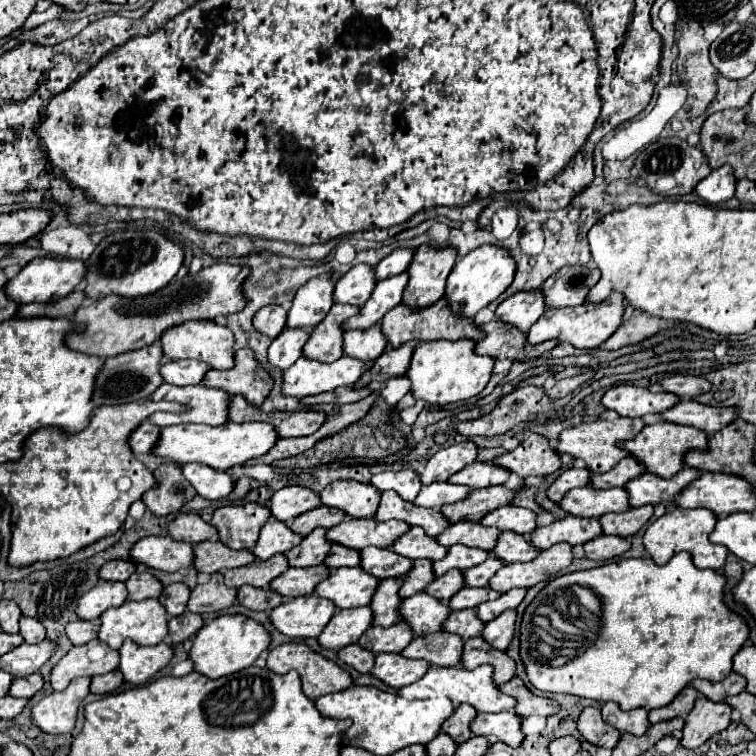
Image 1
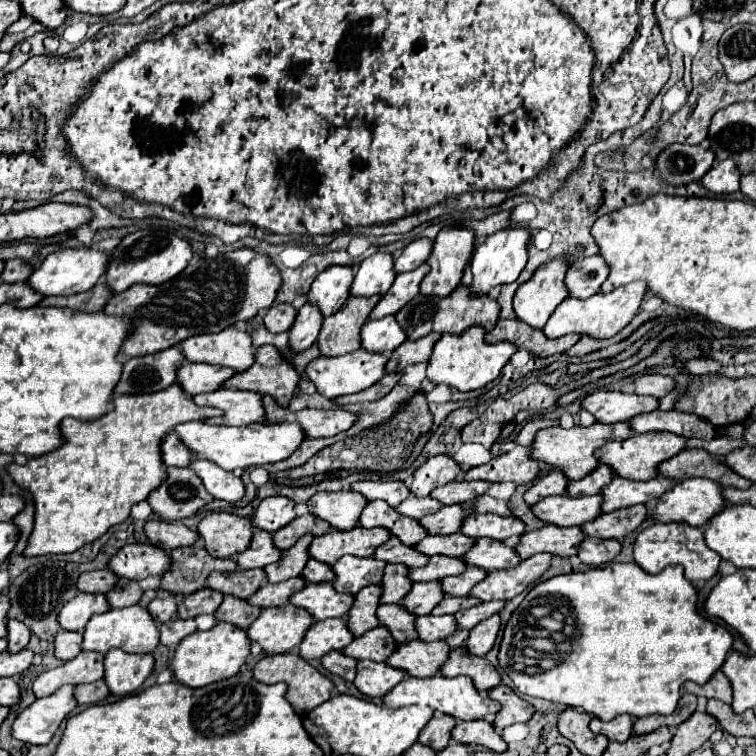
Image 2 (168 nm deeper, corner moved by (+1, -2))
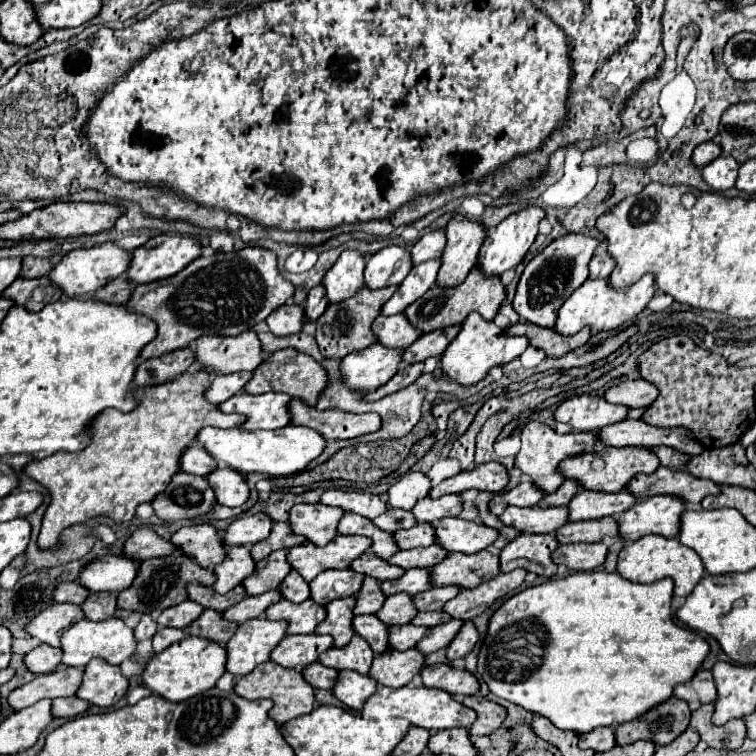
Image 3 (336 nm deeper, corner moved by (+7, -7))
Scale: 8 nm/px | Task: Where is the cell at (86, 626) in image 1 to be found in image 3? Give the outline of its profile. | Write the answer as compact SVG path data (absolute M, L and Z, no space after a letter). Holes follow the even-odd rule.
M41 644L33 648L29 654L25 654L23 662L27 670L33 674L47 674L47 672L53 672L55 666L61 662L61 650Z

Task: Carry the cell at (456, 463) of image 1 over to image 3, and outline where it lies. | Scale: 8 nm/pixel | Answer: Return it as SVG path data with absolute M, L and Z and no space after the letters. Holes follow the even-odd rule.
M409 472L387 490L387 504L391 508L411 510L417 500L429 494L431 480L421 472Z

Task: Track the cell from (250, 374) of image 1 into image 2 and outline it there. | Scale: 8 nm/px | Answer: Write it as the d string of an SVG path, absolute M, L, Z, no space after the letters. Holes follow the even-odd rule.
M261 345L255 351L255 363L247 371L235 373L235 377L227 379L223 387L271 395L277 405L285 407L289 405L297 383L299 375L281 359L279 351L273 345Z

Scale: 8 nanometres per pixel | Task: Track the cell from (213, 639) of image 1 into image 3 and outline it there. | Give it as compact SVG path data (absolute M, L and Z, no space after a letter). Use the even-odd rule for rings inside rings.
M187 636L181 642L165 648L161 654L155 654L147 662L141 674L141 682L157 696L169 702L181 702L213 688L215 682L225 674L225 658L227 658L225 648L221 648L219 644L209 642L205 638Z

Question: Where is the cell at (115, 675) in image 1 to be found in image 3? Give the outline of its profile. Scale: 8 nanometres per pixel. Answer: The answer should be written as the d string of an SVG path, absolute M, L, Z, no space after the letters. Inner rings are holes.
M75 696L73 698L57 698L57 700L53 700L53 706L51 706L55 718L75 718L75 716L83 714L87 708L89 708L89 704L77 700Z

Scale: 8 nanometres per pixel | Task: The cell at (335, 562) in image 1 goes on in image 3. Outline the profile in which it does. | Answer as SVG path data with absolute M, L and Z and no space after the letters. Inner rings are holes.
M291 570L291 572L283 578L283 582L279 584L277 590L279 590L279 594L281 594L285 600L295 602L295 604L309 598L309 584L305 584L305 580L303 580L295 570Z

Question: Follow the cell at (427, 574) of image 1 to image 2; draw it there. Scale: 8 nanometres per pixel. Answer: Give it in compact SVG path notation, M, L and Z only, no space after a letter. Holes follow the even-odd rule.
M403 563L387 565L381 585L383 585L381 603L401 603L413 587L413 581L409 579L409 567Z

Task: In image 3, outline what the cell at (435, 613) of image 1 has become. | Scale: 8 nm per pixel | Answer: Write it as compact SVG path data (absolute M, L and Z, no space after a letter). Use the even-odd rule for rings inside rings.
M355 616L353 618L353 630L359 634L363 640L369 642L373 652L385 652L387 642L385 642L385 630L387 626L377 620L377 616Z

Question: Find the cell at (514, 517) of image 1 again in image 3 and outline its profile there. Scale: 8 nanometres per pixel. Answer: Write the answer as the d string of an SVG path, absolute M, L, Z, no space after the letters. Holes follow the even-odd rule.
M445 518L441 522L433 522L433 530L435 542L447 552L475 554L485 550L497 538L497 532L493 528L461 518Z

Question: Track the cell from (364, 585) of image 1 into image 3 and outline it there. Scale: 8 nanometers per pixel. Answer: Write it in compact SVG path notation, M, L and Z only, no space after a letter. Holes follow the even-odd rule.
M279 600L263 614L267 620L285 620L287 634L313 634L321 618L325 618L325 608L317 606L313 600L305 600L301 604Z

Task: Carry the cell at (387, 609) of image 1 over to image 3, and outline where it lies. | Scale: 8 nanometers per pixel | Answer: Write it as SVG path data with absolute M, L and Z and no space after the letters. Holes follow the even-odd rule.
M339 598L325 604L327 616L315 628L315 634L329 634L333 638L333 646L341 648L353 638L353 602L355 598Z

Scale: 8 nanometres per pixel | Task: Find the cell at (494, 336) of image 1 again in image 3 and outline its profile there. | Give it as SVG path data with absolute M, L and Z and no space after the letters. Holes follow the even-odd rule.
M525 322L525 324L513 324L507 334L511 336L527 336L529 342L535 348L541 348L547 352L547 356L563 356L579 346L585 346L591 338L591 330L585 326L581 332L573 334L573 336L563 336L559 332L555 332L553 328L541 328L537 324Z

